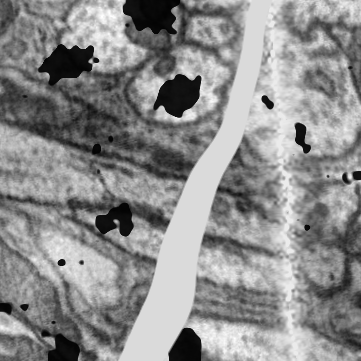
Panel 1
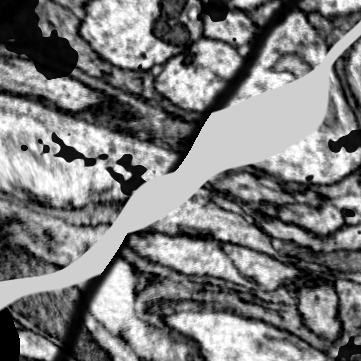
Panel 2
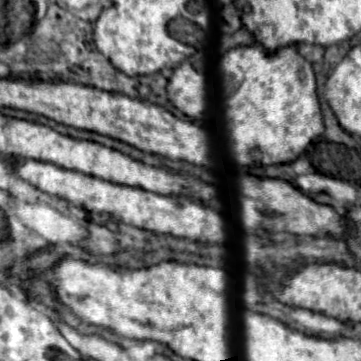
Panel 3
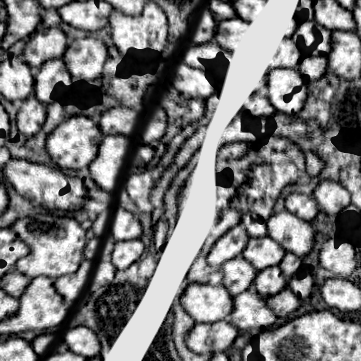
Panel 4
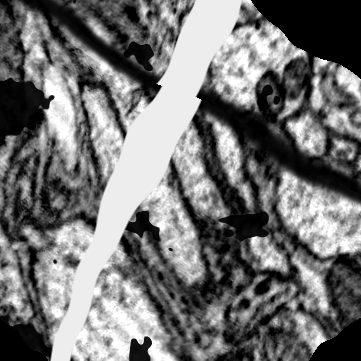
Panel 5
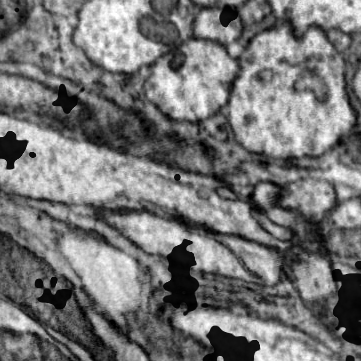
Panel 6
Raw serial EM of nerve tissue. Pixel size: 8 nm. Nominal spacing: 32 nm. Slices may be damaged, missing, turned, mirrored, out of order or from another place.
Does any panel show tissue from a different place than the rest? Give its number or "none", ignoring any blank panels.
4

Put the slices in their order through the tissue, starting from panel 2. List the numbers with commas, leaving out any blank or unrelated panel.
2, 6, 1, 5, 3

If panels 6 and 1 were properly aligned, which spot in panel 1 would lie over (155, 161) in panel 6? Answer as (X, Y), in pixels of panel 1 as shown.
(136, 162)

